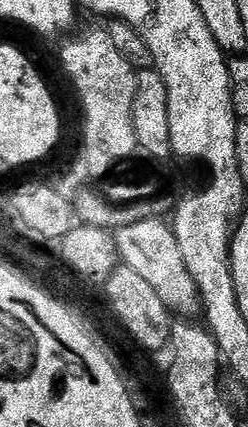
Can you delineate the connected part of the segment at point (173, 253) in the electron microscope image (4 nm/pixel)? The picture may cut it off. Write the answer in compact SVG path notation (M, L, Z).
M162 217L141 220L141 224L129 224L129 228L121 228L115 234L122 265L133 268L157 292L171 312L179 316L198 315L201 310L199 289L197 284L193 284L193 276L189 276L189 268L185 268L174 229L163 222L166 221Z

